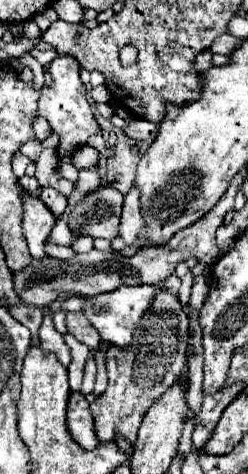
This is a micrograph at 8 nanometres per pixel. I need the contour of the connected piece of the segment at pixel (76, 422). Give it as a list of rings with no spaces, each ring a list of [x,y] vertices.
[[[71,392],[69,396],[67,428],[72,438],[85,450],[93,450],[100,444],[93,430],[89,402],[81,392]]]

